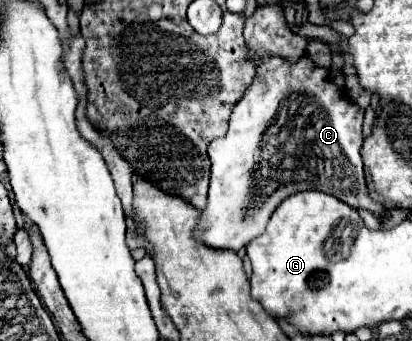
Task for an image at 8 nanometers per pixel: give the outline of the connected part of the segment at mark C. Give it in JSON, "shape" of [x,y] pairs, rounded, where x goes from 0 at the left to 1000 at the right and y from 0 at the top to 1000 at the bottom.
{"shape":[[[641,161],[626,185],[617,238],[563,314],[553,390],[510,419],[505,455],[515,472],[515,519],[505,607],[490,619],[476,695],[519,730],[578,736],[641,677],[655,630],[694,578],[748,554],[786,560],[859,613],[888,613],[908,636],[932,642],[942,630],[942,607],[898,578],[883,531],[874,460],[874,419],[883,408],[879,355],[883,320],[806,238],[806,214],[796,202],[762,191],[743,161],[718,185]]]}

